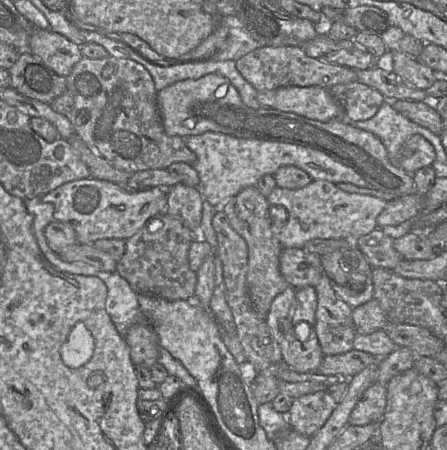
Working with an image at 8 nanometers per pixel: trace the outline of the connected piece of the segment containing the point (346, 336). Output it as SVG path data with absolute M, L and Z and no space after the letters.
M325 273L319 278L314 289L317 294L314 330L324 356L353 350L357 335L352 318L353 308L337 296Z

